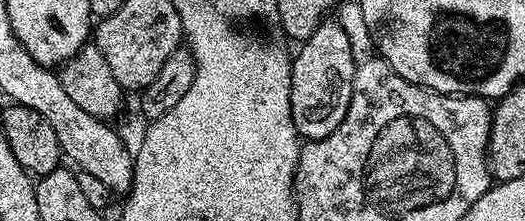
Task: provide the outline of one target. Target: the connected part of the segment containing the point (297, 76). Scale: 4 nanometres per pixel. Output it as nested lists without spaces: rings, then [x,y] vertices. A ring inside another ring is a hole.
[[[325,19],[299,49],[300,54],[292,57],[290,111],[301,138],[317,141],[330,136],[342,123],[346,107],[350,107],[357,63],[351,55],[350,39],[336,19]]]

